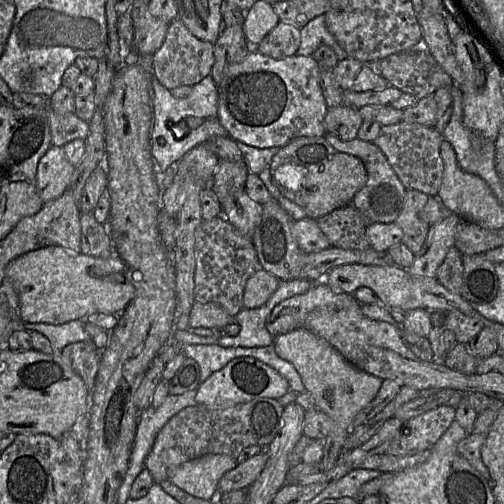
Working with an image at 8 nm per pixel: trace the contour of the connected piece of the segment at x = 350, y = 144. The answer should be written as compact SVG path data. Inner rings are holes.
M326 133L324 138L336 150L359 158L366 168L367 180L353 196L350 204L367 217L371 223L394 222L402 208L406 188L394 172L382 150L374 142L364 141L357 137L353 140L344 141L333 134Z

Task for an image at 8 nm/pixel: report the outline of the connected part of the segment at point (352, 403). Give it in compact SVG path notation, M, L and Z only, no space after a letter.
M304 328L275 336L272 344L276 354L291 363L297 370L316 408L324 412L333 422L332 429L324 440L322 460L315 464L300 462L290 466L285 484L298 484L298 479L304 475L328 473L333 469L340 454L344 451L344 443L351 431L354 417L374 399L383 380L356 368L325 339Z

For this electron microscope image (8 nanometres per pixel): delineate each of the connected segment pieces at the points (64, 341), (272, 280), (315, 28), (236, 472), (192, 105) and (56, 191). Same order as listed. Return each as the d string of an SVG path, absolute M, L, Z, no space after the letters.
M73 320L60 325L46 323L24 323L25 330L37 331L48 338L55 352L81 341L89 341L90 336L84 328L84 320Z
M264 269L258 270L246 282L243 308L253 309L264 305L275 293L281 280Z
M325 14L310 20L306 26L300 29L300 33L301 43L296 55L312 56L319 46L326 45L333 49L338 61L348 58L346 52L327 29Z
M266 453L259 454L247 459L244 462L239 462L237 465L226 472L218 483L218 492L224 493L233 489L246 489L262 472L268 456Z
M211 74L193 85L191 94L186 98L174 97L168 88L156 81L153 82L152 95L153 122L150 134L150 148L151 155L158 168L158 174L165 172L171 164L176 163L185 153L195 146L206 143L215 136L229 136L228 132L217 118L218 87Z
M52 145L40 158L37 167L37 193L45 203L60 197L69 187L76 166L71 164L63 147Z

